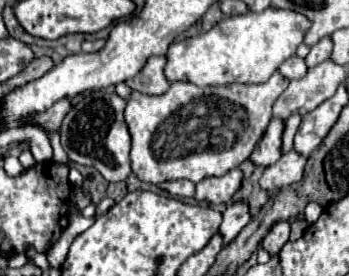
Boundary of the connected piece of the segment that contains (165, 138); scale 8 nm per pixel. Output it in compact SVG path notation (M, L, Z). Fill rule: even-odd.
M274 72L268 82L262 84L226 84L226 86L206 86L200 88L190 82L172 82L170 90L160 96L148 96L142 92L132 92L126 104L126 124L132 136L132 172L152 184L162 184L166 180L188 178L200 182L210 176L222 176L228 170L240 166L252 154L256 142L262 138L268 122L272 120L272 104L286 90L288 80ZM238 108L244 108L246 118L238 116Z

